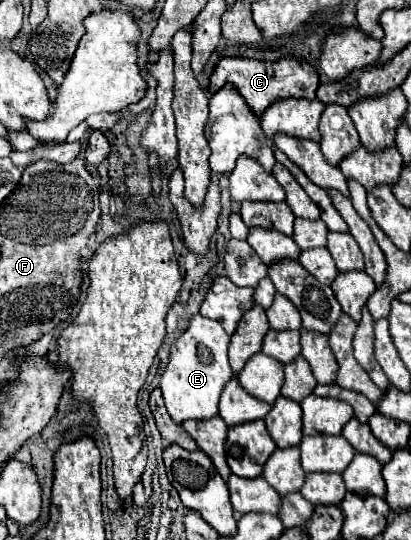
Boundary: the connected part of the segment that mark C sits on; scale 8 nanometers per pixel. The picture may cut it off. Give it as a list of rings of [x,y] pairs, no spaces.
[[[223,58],[215,72],[211,74],[209,92],[221,90],[225,84],[231,84],[247,102],[251,112],[261,118],[263,112],[277,100],[285,98],[307,98],[315,100],[315,90],[319,86],[319,76],[315,68],[311,68],[305,62],[299,62],[295,58],[283,58],[279,62],[259,62],[259,60],[247,60],[247,58]]]

